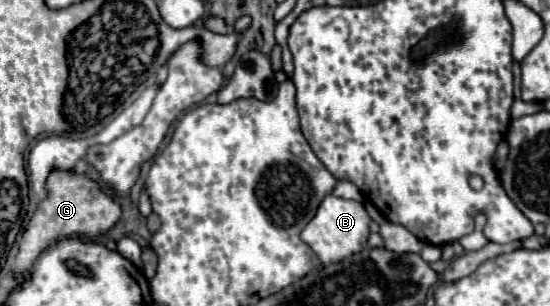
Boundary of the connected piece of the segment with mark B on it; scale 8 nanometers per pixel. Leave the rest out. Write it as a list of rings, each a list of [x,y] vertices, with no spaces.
[[[328,195],[300,237],[318,255],[322,265],[330,265],[334,261],[342,261],[342,257],[350,257],[350,253],[360,253],[366,247],[370,235],[368,225],[370,225],[370,217],[362,203]]]

